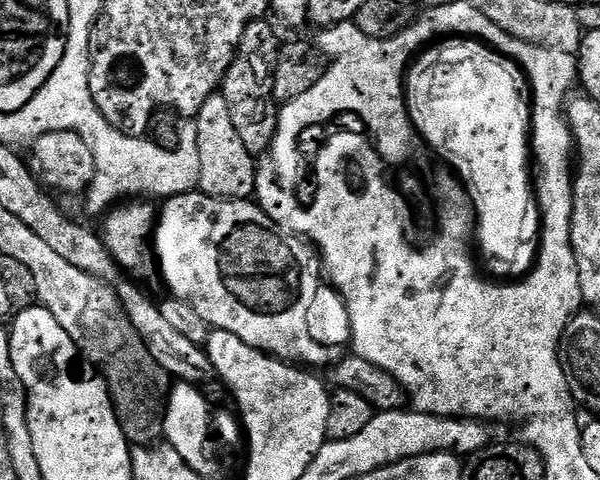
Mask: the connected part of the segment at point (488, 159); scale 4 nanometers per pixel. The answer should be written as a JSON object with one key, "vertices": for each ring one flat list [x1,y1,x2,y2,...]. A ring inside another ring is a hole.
{"vertices":[[445,38,432,46,426,47,408,65,407,75,404,77,405,85,405,109,409,111,409,122,413,125,416,135,422,136,439,155,444,163,459,177,465,185,470,200,473,202,475,213,475,240,479,245,479,252,487,259,493,260,489,268,497,278,521,278,532,269,539,251,539,237,541,234,541,209,537,203,535,195,535,184,531,179,531,89,528,79,516,60,511,60,507,56,501,55,496,48,489,47,488,44,476,38]]}

